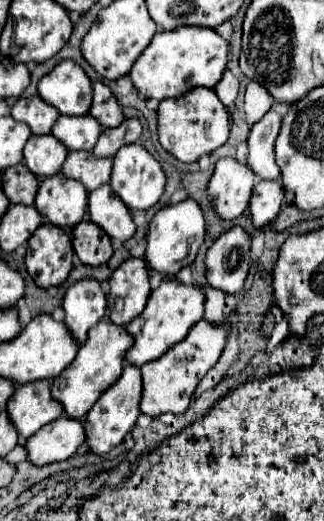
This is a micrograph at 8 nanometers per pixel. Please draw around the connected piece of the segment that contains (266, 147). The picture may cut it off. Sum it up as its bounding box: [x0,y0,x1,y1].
[248,109,282,179]

